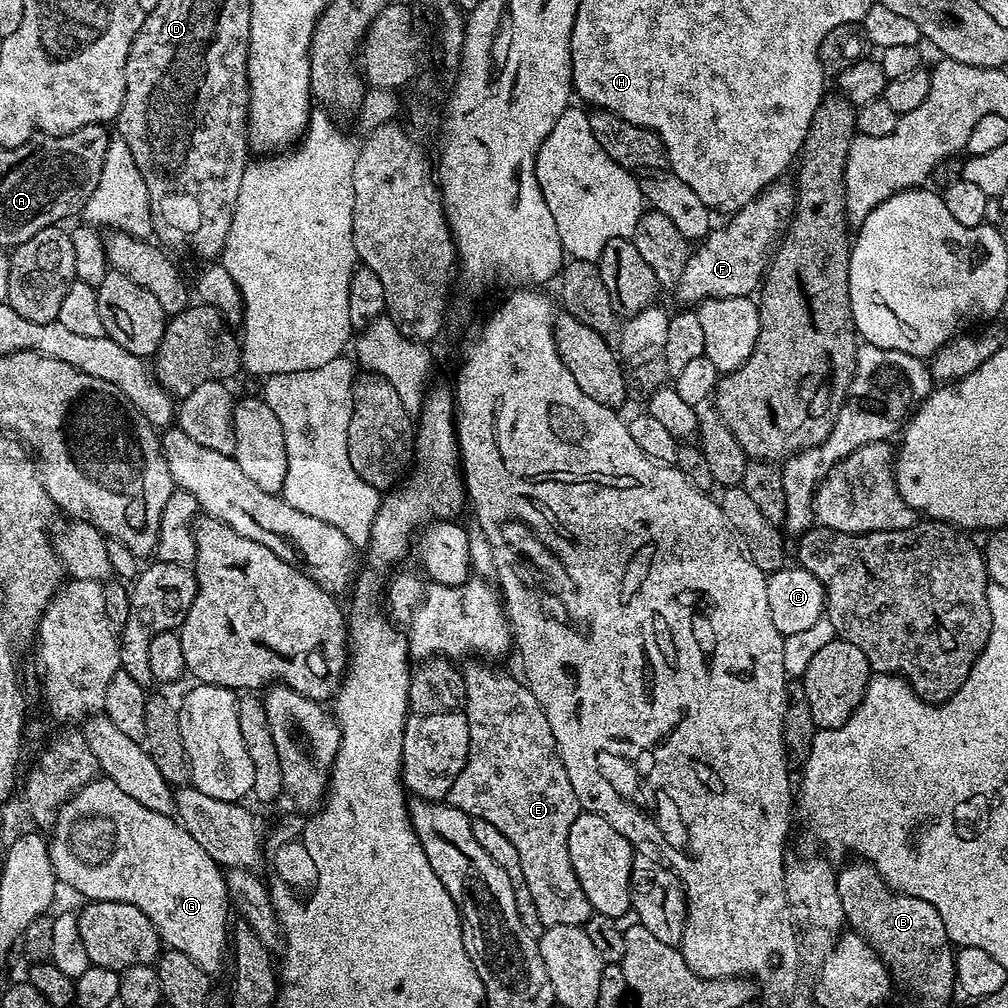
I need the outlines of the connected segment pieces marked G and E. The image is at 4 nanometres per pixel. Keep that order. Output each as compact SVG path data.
M97 778L88 784L83 784L63 806L56 809L56 822L50 829L47 844L53 873L63 887L65 884L66 887L73 888L78 895L85 896L83 899L88 902L93 900L113 900L114 902L126 902L130 906L138 906L138 910L142 910L142 914L146 914L146 918L150 918L150 922L154 922L161 941L168 948L182 950L182 954L194 958L194 962L198 962L198 966L202 966L202 970L206 970L210 974L216 974L216 971L223 964L225 967L226 949L230 944L230 919L228 920L230 901L228 887L224 881L225 873L222 871L221 865L216 864L214 858L210 858L210 854L206 854L206 850L202 850L202 846L198 846L198 842L194 842L194 838L190 838L188 831L172 816L163 816L146 806L142 806L142 802L134 802L134 798L130 798L130 794L125 794L123 790L118 790L118 786L114 786L112 780Z
M488 662L465 664L468 665L462 668L466 686L462 711L470 726L470 750L462 774L458 774L454 786L450 786L446 803L462 810L472 820L485 820L490 826L498 826L498 830L510 838L514 850L518 850L518 862L522 862L524 884L530 886L530 898L534 898L538 918L545 928L582 926L594 913L582 890L582 882L578 882L578 874L574 874L574 866L570 866L568 845L570 826L574 826L574 818L578 818L582 809L574 794L574 786L570 786L570 778L566 778L550 722L546 722L538 698L534 698L523 679L516 677L515 680L491 668Z

